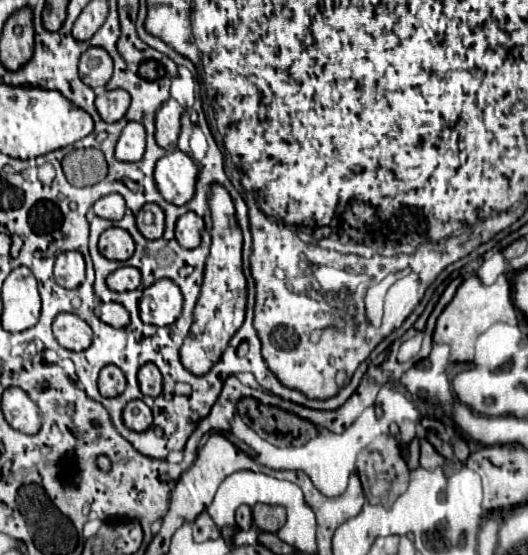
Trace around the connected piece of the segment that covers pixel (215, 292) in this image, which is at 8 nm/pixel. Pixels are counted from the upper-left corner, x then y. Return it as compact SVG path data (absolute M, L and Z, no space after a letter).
M220 185L212 187L210 193L210 211L212 211L212 245L204 269L204 285L194 309L194 323L188 337L180 349L182 365L192 375L206 375L222 357L232 335L244 323L246 309L246 277L242 269L242 233L240 229L230 229L228 223L236 215L234 203L228 191Z

